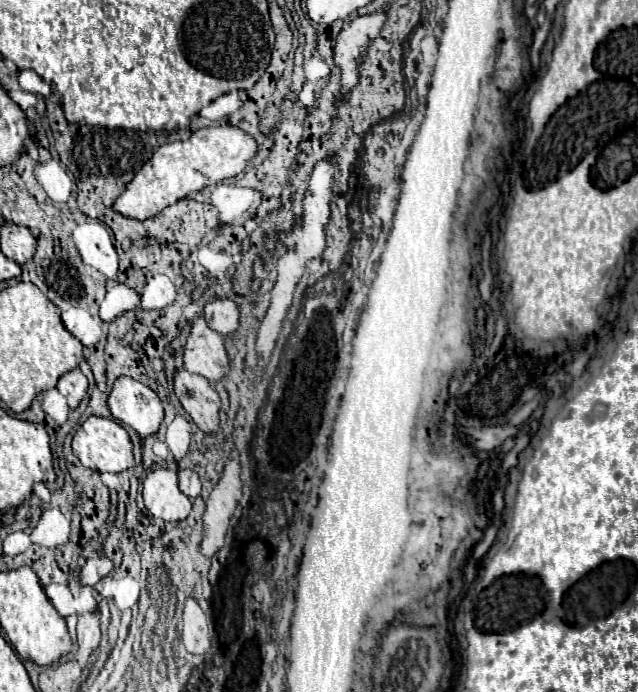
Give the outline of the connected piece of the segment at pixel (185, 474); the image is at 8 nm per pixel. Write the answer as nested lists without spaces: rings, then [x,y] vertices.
[[[180,470],[178,472],[178,486],[180,486],[180,492],[192,500],[200,494],[200,488],[202,488],[198,474],[192,470]]]

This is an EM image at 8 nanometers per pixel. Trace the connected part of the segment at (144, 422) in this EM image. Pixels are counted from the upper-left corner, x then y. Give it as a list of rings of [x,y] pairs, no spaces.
[[[120,376],[114,382],[108,396],[108,408],[118,422],[134,428],[140,438],[156,434],[162,422],[160,398],[154,390],[134,378]]]

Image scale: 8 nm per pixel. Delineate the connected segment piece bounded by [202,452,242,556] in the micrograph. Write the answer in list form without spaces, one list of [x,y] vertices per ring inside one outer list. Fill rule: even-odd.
[[[232,452],[232,458],[224,468],[224,476],[220,478],[218,486],[212,490],[208,504],[206,504],[206,514],[204,514],[206,532],[202,540],[204,556],[214,556],[218,548],[224,544],[228,520],[242,496],[240,488],[242,488],[240,464],[236,458],[236,452]]]

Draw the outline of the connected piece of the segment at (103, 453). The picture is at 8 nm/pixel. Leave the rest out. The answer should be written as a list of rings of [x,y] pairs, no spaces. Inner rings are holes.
[[[88,416],[80,428],[76,430],[72,438],[72,452],[76,458],[82,462],[82,466],[98,470],[98,472],[122,472],[132,466],[132,444],[126,434],[126,430],[110,420],[110,418],[100,418],[100,416]]]

